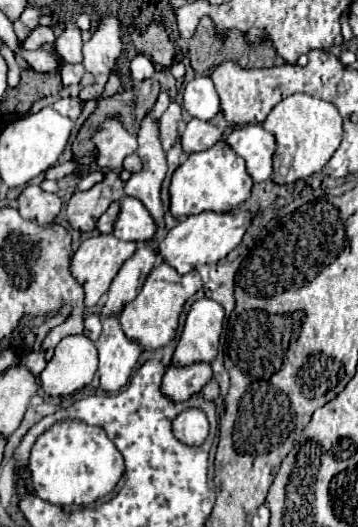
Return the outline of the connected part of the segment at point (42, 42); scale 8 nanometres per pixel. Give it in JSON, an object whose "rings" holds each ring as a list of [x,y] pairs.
{"rings":[[[37,26],[35,30],[33,30],[33,34],[29,34],[29,38],[23,42],[23,48],[27,48],[27,50],[39,50],[39,48],[47,48],[47,46],[51,46],[55,42],[55,34],[53,34],[53,30],[51,28],[47,28],[47,26]]]}

